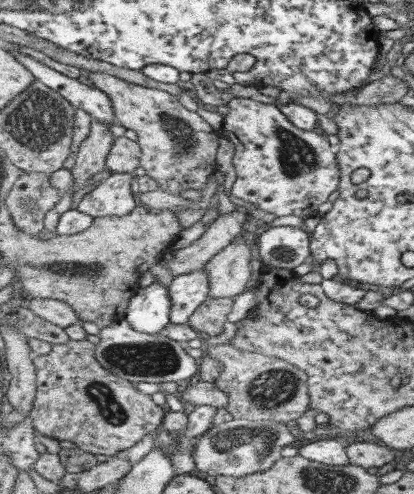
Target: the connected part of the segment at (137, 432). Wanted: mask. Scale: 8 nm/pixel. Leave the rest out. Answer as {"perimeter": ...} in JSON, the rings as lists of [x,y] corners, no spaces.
{"perimeter":[[[71,340],[67,344],[57,344],[53,345],[53,350],[46,355],[37,357],[35,359],[36,369],[37,369],[37,394],[36,402],[33,403],[33,409],[30,412],[30,421],[33,423],[37,431],[40,431],[43,435],[55,438],[56,440],[68,440],[73,442],[81,450],[87,451],[93,455],[105,455],[107,458],[115,457],[115,454],[123,452],[123,450],[129,450],[133,448],[143,436],[147,436],[150,432],[160,431],[161,424],[163,424],[163,418],[167,412],[166,406],[161,406],[153,402],[153,398],[149,394],[143,394],[135,388],[135,383],[127,379],[115,376],[113,373],[109,372],[101,364],[101,361],[97,359],[96,355],[96,344],[89,342],[89,340]]]}

